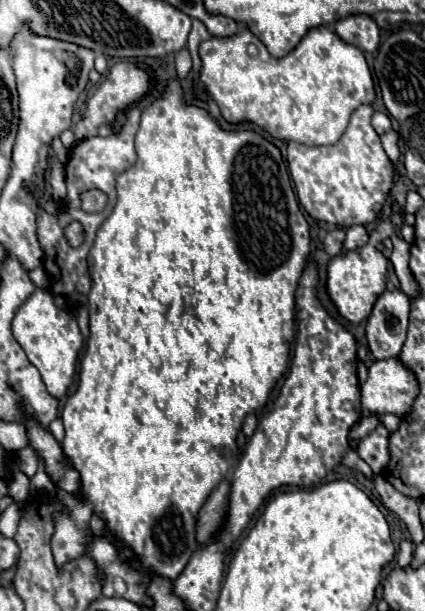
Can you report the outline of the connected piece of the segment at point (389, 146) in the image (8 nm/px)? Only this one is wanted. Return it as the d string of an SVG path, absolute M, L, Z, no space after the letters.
M388 131L384 135L380 135L382 139L382 147L386 151L386 155L390 157L390 161L398 161L400 159L400 149L398 149L398 133L396 131Z

